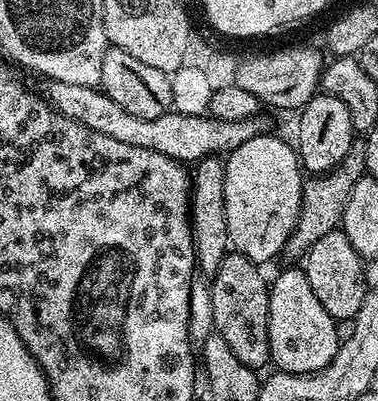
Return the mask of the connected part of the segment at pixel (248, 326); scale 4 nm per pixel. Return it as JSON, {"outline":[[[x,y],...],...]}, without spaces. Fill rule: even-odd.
{"outline":[[[231,251],[210,284],[215,332],[225,339],[225,343],[229,343],[233,355],[237,355],[245,367],[256,371],[262,370],[262,365],[266,366],[271,359],[268,323],[270,286],[262,273],[260,266],[247,256]]]}

